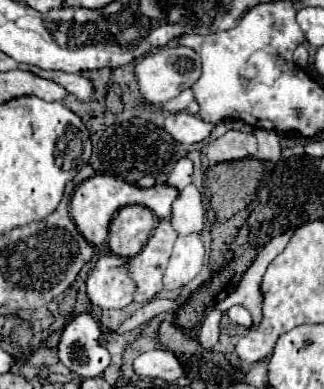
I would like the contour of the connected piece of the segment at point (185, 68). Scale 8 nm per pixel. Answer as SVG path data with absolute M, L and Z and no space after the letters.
M163 47L163 49L157 49L157 51L145 55L135 65L135 75L139 79L139 91L141 91L141 95L149 103L161 105L161 103L167 103L169 99L177 97L181 91L193 87L193 83L201 75L201 59L189 47Z

